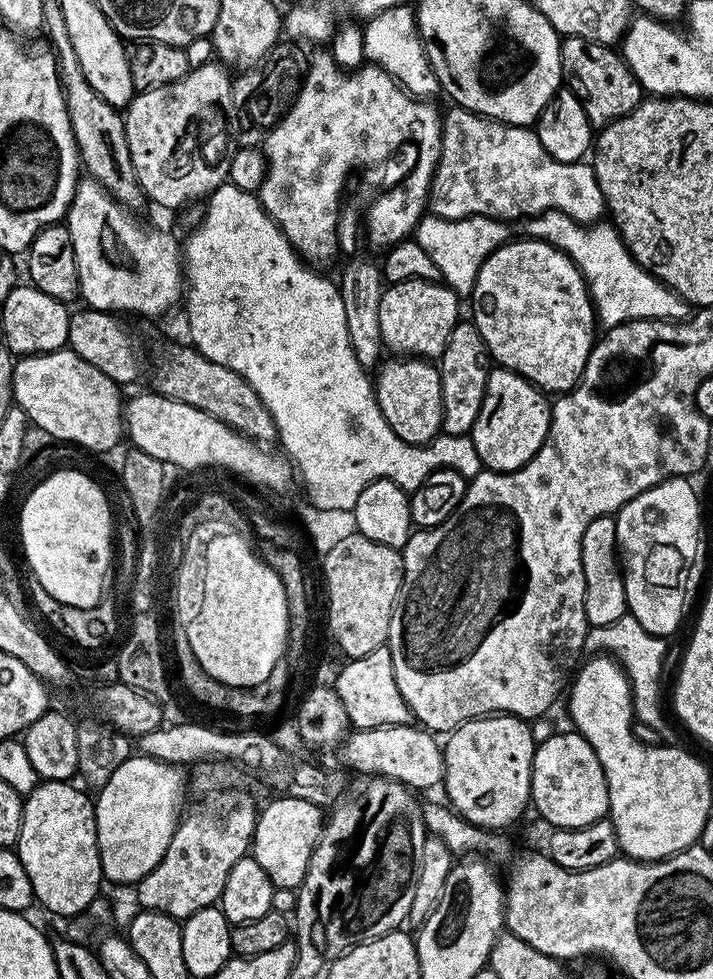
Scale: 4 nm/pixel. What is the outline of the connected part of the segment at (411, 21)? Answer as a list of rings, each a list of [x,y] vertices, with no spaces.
[[[407,3],[382,10],[382,14],[371,17],[363,25],[364,59],[386,70],[409,94],[417,98],[432,98],[441,91],[438,78],[430,66],[420,41],[420,31],[416,29],[415,11]]]

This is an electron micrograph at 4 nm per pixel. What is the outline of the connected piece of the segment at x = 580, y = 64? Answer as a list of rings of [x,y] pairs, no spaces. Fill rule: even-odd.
[[[566,36],[560,42],[560,61],[564,67],[563,79],[567,91],[573,92],[580,99],[593,126],[610,124],[620,116],[630,114],[630,110],[640,104],[641,86],[615,47],[590,42],[586,38]]]

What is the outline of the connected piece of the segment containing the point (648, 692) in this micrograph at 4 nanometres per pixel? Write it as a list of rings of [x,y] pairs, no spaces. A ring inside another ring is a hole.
[[[625,614],[622,618],[618,618],[618,622],[610,622],[610,626],[589,627],[584,643],[584,652],[607,654],[615,659],[616,663],[623,668],[624,673],[628,675],[628,685],[632,688],[632,711],[635,719],[656,728],[664,742],[672,742],[675,741],[672,739],[675,738],[676,732],[670,725],[664,724],[664,708],[660,705],[660,675],[664,672],[664,644],[666,644],[665,637],[650,634],[650,630],[646,630],[646,626],[642,626],[642,622],[638,622],[638,618]]]

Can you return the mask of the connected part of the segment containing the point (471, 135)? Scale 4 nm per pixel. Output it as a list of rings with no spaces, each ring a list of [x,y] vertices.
[[[459,106],[449,109],[442,116],[440,160],[428,192],[431,215],[447,220],[489,216],[524,222],[546,212],[561,212],[589,226],[605,215],[604,195],[591,163],[558,162],[531,127],[503,124]]]

